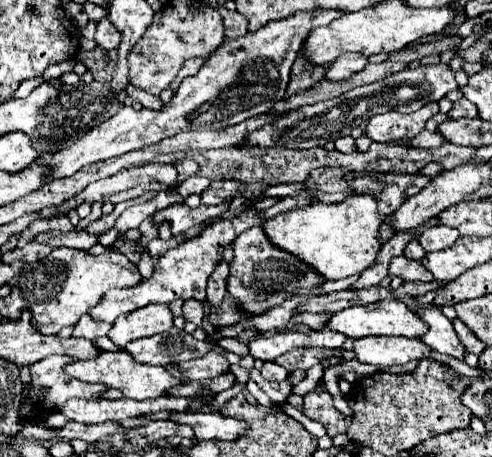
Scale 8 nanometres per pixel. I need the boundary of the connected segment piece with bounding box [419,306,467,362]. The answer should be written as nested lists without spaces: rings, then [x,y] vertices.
[[[421,306],[419,316],[429,326],[427,334],[421,338],[423,344],[427,344],[435,352],[449,354],[449,356],[453,356],[453,358],[457,358],[457,360],[463,362],[467,350],[461,346],[455,330],[453,330],[451,320],[445,318],[439,308],[433,308],[433,306]]]

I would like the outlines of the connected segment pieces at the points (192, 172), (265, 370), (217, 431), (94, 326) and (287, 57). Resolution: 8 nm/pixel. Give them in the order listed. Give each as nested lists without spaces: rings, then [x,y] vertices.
[[[192,159],[179,160],[178,162],[175,162],[175,167],[178,174],[185,178],[196,176],[199,173],[198,164]]]
[[[265,362],[259,372],[267,380],[287,380],[287,376],[289,376],[289,372],[283,366],[275,364],[275,362]]]
[[[171,412],[169,420],[187,424],[193,428],[197,440],[235,440],[239,438],[245,430],[247,424],[239,422],[235,418],[225,418],[221,414],[203,414],[203,412]]]
[[[85,314],[85,316],[81,316],[79,322],[75,324],[71,336],[75,336],[75,338],[85,338],[85,340],[95,340],[95,338],[99,338],[99,336],[107,336],[109,330],[111,330],[111,324],[107,324],[107,322],[97,322],[97,320],[93,320],[91,316]]]
[[[341,10],[297,12],[289,18],[267,22],[261,30],[253,34],[245,34],[241,38],[223,42],[221,50],[217,50],[195,76],[189,76],[181,82],[177,94],[161,110],[133,110],[131,102],[125,102],[119,114],[91,128],[89,132],[85,132],[85,136],[81,134],[81,138],[69,148],[41,154],[38,157],[39,161],[51,169],[45,183],[73,176],[81,166],[157,144],[163,138],[175,136],[181,130],[221,130],[225,126],[239,124],[247,118],[271,112],[273,106],[285,96],[291,66],[309,30],[315,26],[327,26],[339,16]]]

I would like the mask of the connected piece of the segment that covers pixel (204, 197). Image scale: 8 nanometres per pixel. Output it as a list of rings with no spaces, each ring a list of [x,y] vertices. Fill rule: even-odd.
[[[229,180],[211,182],[211,186],[201,194],[201,202],[205,202],[207,206],[229,202],[233,192],[237,192],[237,190],[243,192],[245,188],[247,188],[247,184],[241,184],[241,182],[229,182]]]

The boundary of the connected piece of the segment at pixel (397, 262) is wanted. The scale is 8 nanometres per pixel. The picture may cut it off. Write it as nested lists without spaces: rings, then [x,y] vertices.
[[[405,256],[393,258],[393,262],[389,264],[389,276],[391,278],[399,276],[403,282],[431,282],[433,280],[429,270],[425,270],[425,266],[421,266],[421,262],[409,260]]]

